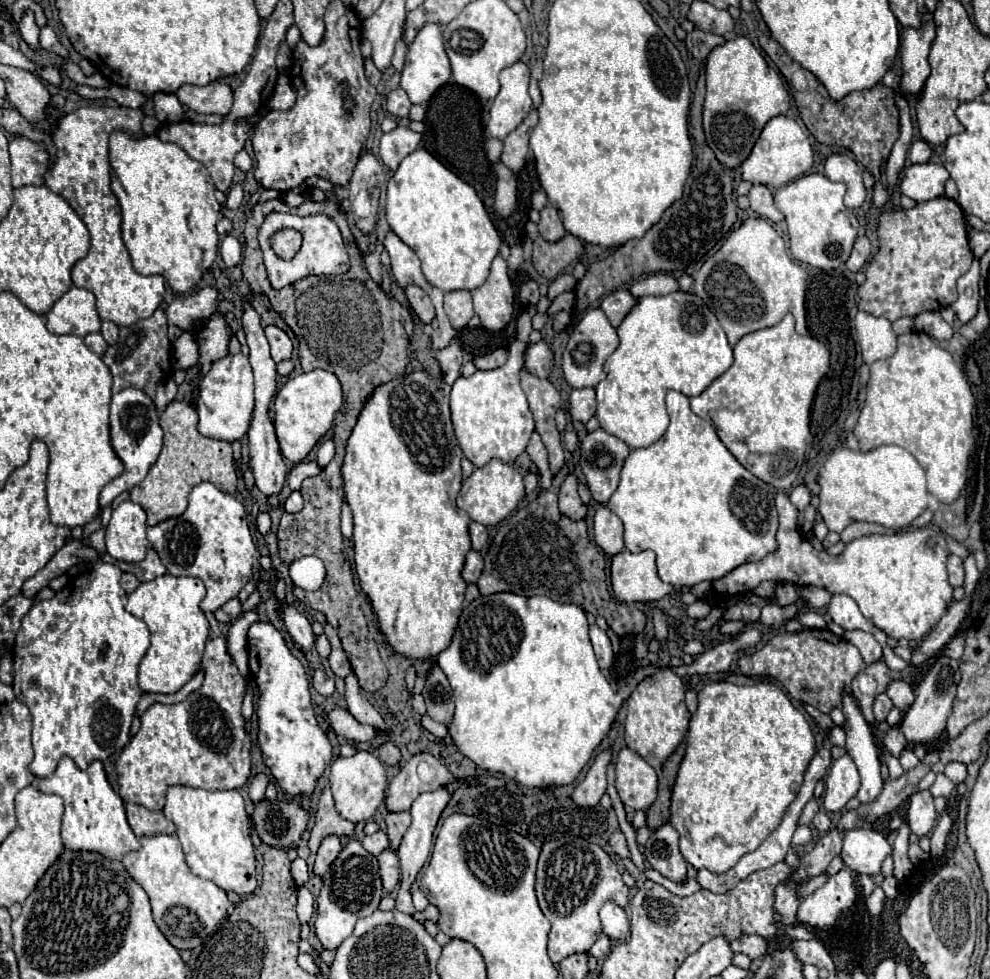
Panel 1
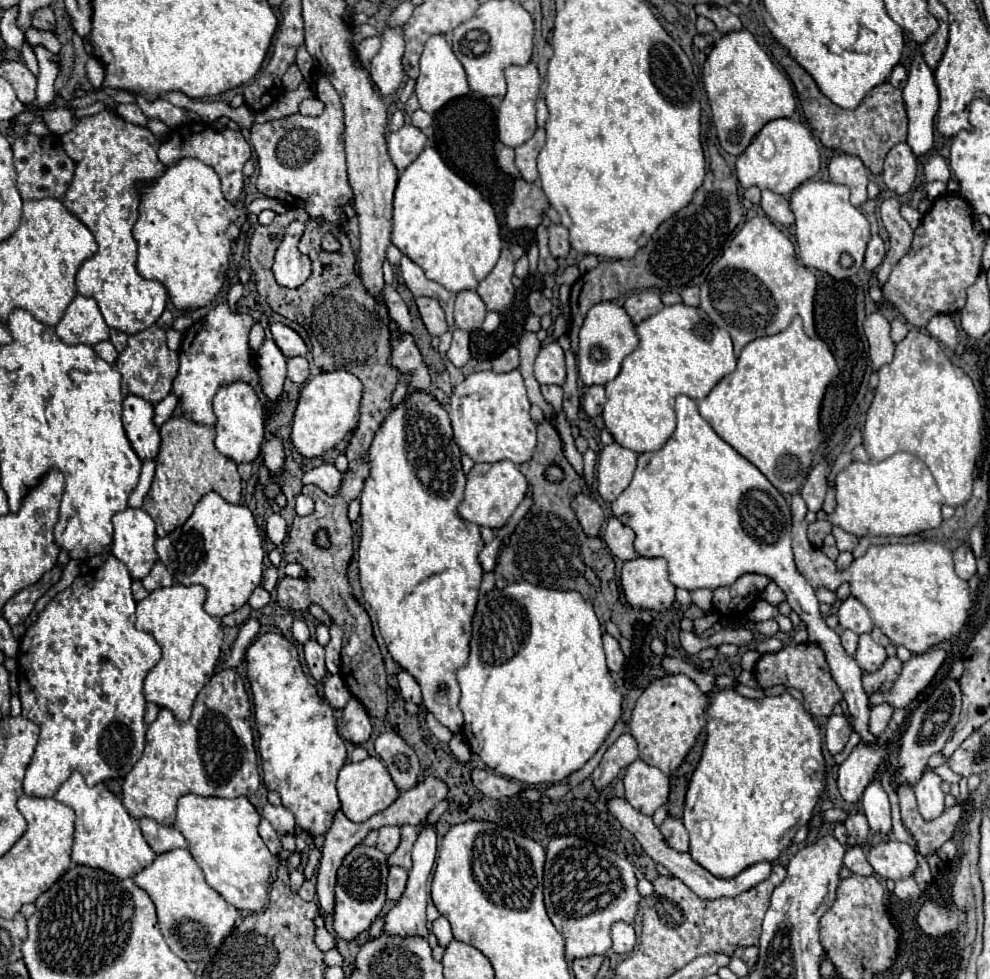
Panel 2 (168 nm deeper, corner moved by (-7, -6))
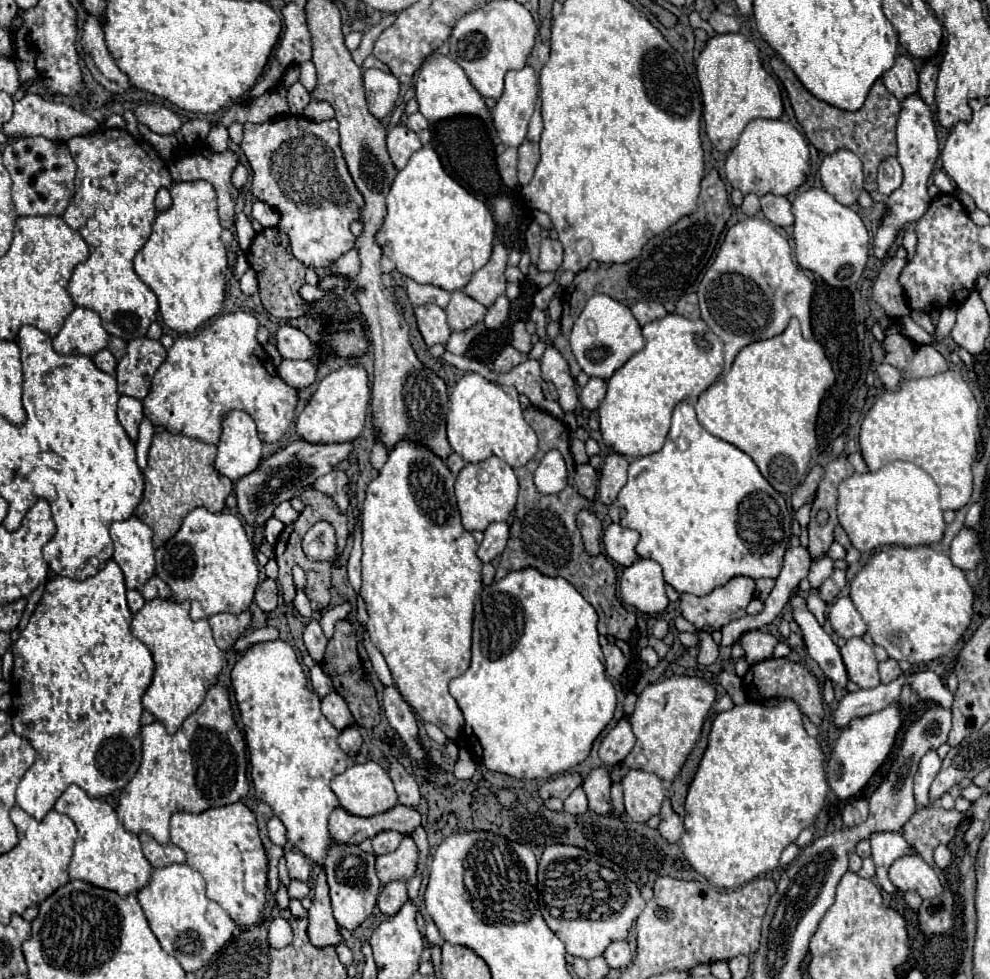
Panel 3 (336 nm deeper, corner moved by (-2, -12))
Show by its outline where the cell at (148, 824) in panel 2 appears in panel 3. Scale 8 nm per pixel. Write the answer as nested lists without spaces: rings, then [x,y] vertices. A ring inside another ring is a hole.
[[[139,834],[141,840],[141,848],[145,858],[149,860],[149,864],[153,868],[161,868],[161,866],[169,866],[169,864],[181,864],[185,862],[185,854],[181,848],[177,848],[175,844],[157,844],[149,834]]]

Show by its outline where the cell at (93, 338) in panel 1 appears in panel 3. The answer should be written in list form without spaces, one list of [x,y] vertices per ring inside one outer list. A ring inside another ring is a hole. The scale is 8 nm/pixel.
[[[101,350],[99,354],[95,354],[95,356],[93,356],[93,362],[95,362],[97,368],[101,368],[103,372],[107,372],[107,374],[115,374],[117,360],[115,360],[115,356],[113,356],[109,350]]]

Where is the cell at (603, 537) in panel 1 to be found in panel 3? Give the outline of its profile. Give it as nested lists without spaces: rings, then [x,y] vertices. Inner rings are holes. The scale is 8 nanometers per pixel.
[[[611,524],[603,534],[605,552],[621,566],[629,566],[637,560],[635,546],[639,542],[639,532],[631,528],[623,528],[619,524]]]

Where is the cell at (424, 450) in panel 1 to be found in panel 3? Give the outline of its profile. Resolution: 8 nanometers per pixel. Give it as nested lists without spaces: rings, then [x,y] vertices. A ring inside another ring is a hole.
[[[399,442],[395,446],[393,452],[389,452],[389,458],[385,462],[385,466],[379,472],[379,478],[375,478],[369,486],[367,486],[367,496],[363,502],[363,514],[361,514],[361,528],[363,528],[363,588],[361,588],[361,596],[367,604],[367,612],[369,612],[369,634],[371,634],[371,642],[379,648],[379,652],[383,654],[391,676],[395,680],[397,690],[401,692],[403,700],[413,708],[413,712],[423,720],[423,722],[431,722],[435,726],[439,726],[447,738],[457,740],[461,734],[461,728],[465,724],[463,720],[463,712],[459,710],[455,698],[449,694],[447,684],[451,678],[465,674],[465,670],[469,668],[471,662],[471,626],[473,626],[473,614],[475,600],[479,597],[479,592],[483,588],[481,584],[481,560],[477,558],[477,542],[471,536],[471,532],[467,532],[461,524],[461,516],[457,510],[457,502],[455,502],[455,476],[449,472],[449,468],[445,466],[445,462],[441,458],[437,458],[433,452],[429,452],[425,446],[417,446],[413,442]]]

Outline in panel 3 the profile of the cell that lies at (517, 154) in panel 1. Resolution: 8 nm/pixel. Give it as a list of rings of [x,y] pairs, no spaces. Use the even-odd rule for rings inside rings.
[[[525,140],[519,146],[519,166],[517,166],[519,168],[519,184],[521,186],[527,186],[531,182],[537,162],[539,162],[539,144]]]

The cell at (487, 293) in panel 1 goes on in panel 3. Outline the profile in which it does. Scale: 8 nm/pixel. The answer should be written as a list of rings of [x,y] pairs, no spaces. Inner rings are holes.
[[[497,242],[493,246],[489,262],[471,276],[471,282],[463,288],[473,300],[483,306],[491,306],[497,296],[505,294],[505,266],[507,266],[507,248]]]

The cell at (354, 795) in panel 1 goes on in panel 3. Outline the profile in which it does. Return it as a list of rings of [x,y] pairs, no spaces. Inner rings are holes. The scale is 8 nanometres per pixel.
[[[377,762],[351,764],[343,774],[337,774],[331,780],[331,790],[337,794],[339,804],[355,816],[375,816],[397,806],[397,792],[393,788],[393,782],[387,770],[381,768]]]

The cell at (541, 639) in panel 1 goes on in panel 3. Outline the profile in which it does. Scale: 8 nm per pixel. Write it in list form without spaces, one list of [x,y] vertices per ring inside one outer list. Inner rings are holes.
[[[523,568],[509,572],[505,578],[489,584],[483,588],[477,604],[475,604],[475,620],[473,620],[473,658],[471,666],[463,676],[457,676],[449,682],[449,692],[457,700],[463,716],[465,716],[465,736],[471,746],[471,752],[489,768],[495,772],[509,774],[519,780],[549,780],[555,774],[567,772],[579,762],[583,762],[589,756],[589,750],[593,746],[593,740],[601,734],[601,730],[611,722],[617,705],[616,690],[609,676],[605,674],[603,664],[603,652],[599,646],[599,634],[597,634],[597,612],[595,608],[579,594],[579,590],[569,584],[565,578],[557,576],[545,576],[537,568]]]

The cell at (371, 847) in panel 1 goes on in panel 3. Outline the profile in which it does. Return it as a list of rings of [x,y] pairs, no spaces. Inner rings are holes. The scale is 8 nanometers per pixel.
[[[379,832],[379,834],[373,838],[373,852],[375,852],[375,856],[393,852],[393,850],[399,846],[401,838],[403,838],[403,836],[401,836],[399,832]]]

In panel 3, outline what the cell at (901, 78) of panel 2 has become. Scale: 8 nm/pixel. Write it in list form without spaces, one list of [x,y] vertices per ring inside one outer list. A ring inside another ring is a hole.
[[[899,54],[893,68],[889,68],[883,74],[883,84],[897,100],[905,100],[905,98],[917,94],[919,76],[917,76],[917,70],[915,70],[915,64],[911,62],[911,58]]]

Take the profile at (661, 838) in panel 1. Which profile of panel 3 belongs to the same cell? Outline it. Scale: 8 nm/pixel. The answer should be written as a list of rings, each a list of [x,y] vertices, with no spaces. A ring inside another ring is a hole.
[[[669,798],[663,800],[663,810],[661,810],[659,818],[661,818],[661,824],[659,824],[661,836],[665,836],[665,840],[669,840],[669,842],[677,842],[681,838],[681,832],[683,832],[683,820],[671,808]]]

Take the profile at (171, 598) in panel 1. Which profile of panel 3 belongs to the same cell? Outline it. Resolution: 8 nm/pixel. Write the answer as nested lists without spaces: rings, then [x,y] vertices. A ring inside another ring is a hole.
[[[163,598],[147,602],[133,616],[131,632],[151,650],[155,660],[155,676],[143,694],[143,708],[163,722],[169,734],[173,734],[179,730],[183,720],[201,706],[207,690],[217,684],[223,668],[223,652],[213,640],[209,622],[193,622],[189,618],[189,602],[179,604]]]

